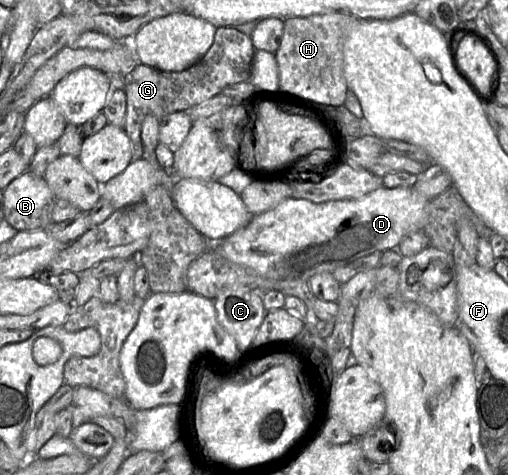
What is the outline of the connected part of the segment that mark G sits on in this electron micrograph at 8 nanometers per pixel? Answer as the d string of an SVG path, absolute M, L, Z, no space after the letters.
M219 27L216 29L214 41L206 54L186 70L167 72L139 63L128 74L119 76L122 77L121 87L126 95L124 130L132 146L133 159L141 159L144 156L144 147L141 140L141 125L146 115L153 115L159 120L177 111L188 112L192 107L221 94L223 89L228 85L249 81L255 51L250 36L234 27Z

